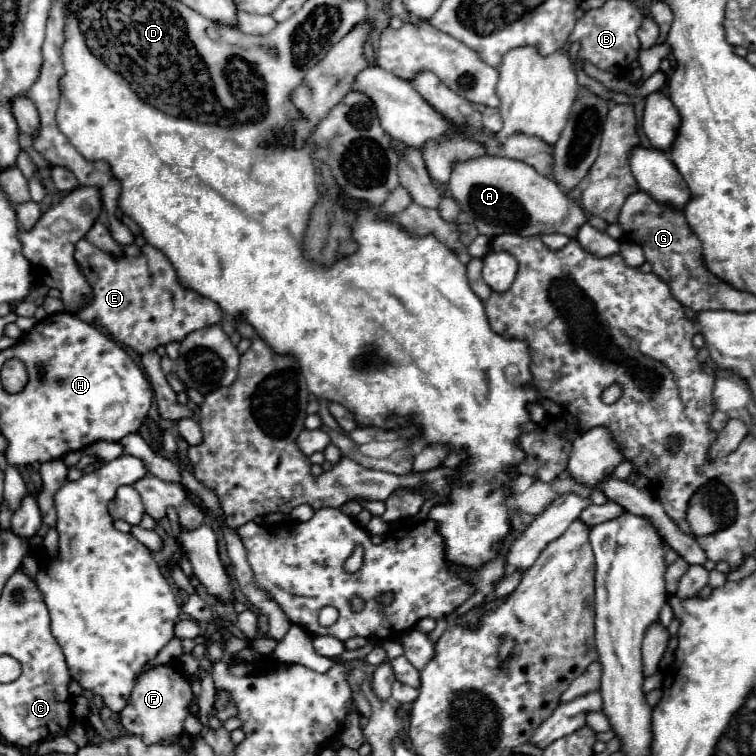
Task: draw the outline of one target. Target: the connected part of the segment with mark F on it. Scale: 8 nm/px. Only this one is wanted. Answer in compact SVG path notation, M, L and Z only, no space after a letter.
M176 663L158 665L136 677L136 685L132 689L128 705L120 711L120 723L130 735L140 737L146 745L174 743L178 737L186 733L184 719L192 715L190 709L196 701L198 697L192 693L190 681L176 667Z

